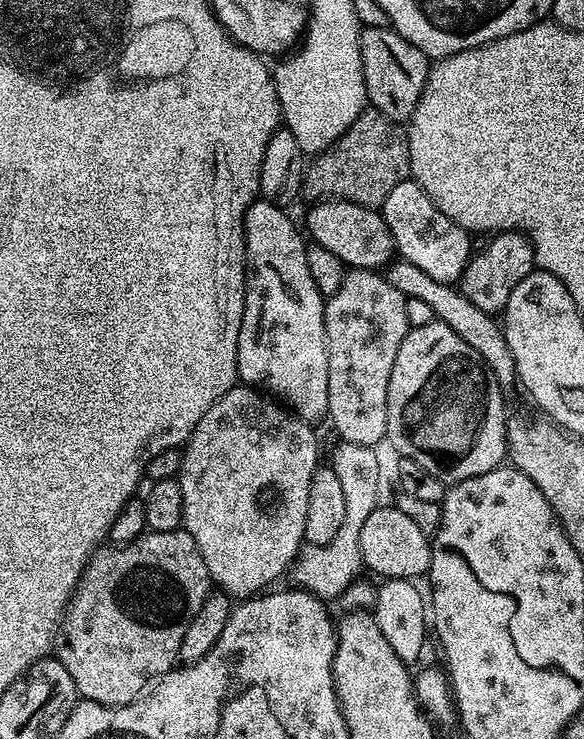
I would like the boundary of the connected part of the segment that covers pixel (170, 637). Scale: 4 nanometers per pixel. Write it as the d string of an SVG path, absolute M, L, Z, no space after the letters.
M183 527L169 532L144 530L137 540L121 548L108 547L97 548L80 575L60 621L54 656L66 666L83 699L121 708L140 699L149 685L177 667L186 626L194 622L194 614L202 610L202 602L206 602L214 585L194 538Z

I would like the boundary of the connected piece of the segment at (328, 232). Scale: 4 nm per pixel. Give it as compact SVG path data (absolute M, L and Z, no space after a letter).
M322 200L311 205L303 227L312 235L311 243L322 250L330 250L349 269L380 270L392 263L397 255L396 243L377 209L358 206L345 200Z

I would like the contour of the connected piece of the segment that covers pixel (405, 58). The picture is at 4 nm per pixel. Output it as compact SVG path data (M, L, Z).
M391 26L361 27L360 49L362 74L366 78L369 105L391 120L411 121L414 110L418 106L418 98L422 98L422 90L426 86L430 67L429 56L418 50L418 46L410 46L410 42L406 42L406 38L399 36Z

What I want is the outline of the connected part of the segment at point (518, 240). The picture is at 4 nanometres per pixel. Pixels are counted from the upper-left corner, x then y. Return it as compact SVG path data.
M498 232L484 249L477 251L468 261L458 287L478 310L486 310L493 314L503 313L506 302L510 302L510 294L514 294L514 286L522 282L536 268L536 259L532 249L532 241L522 232Z

